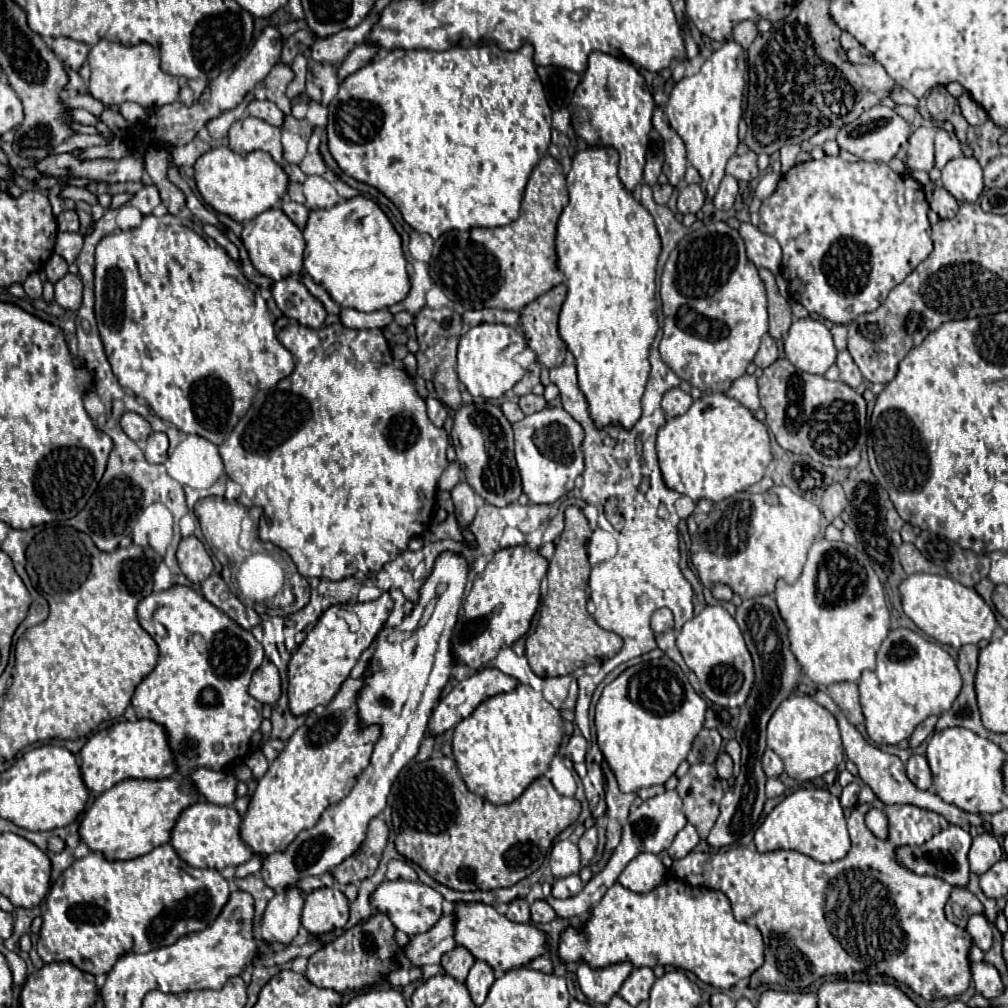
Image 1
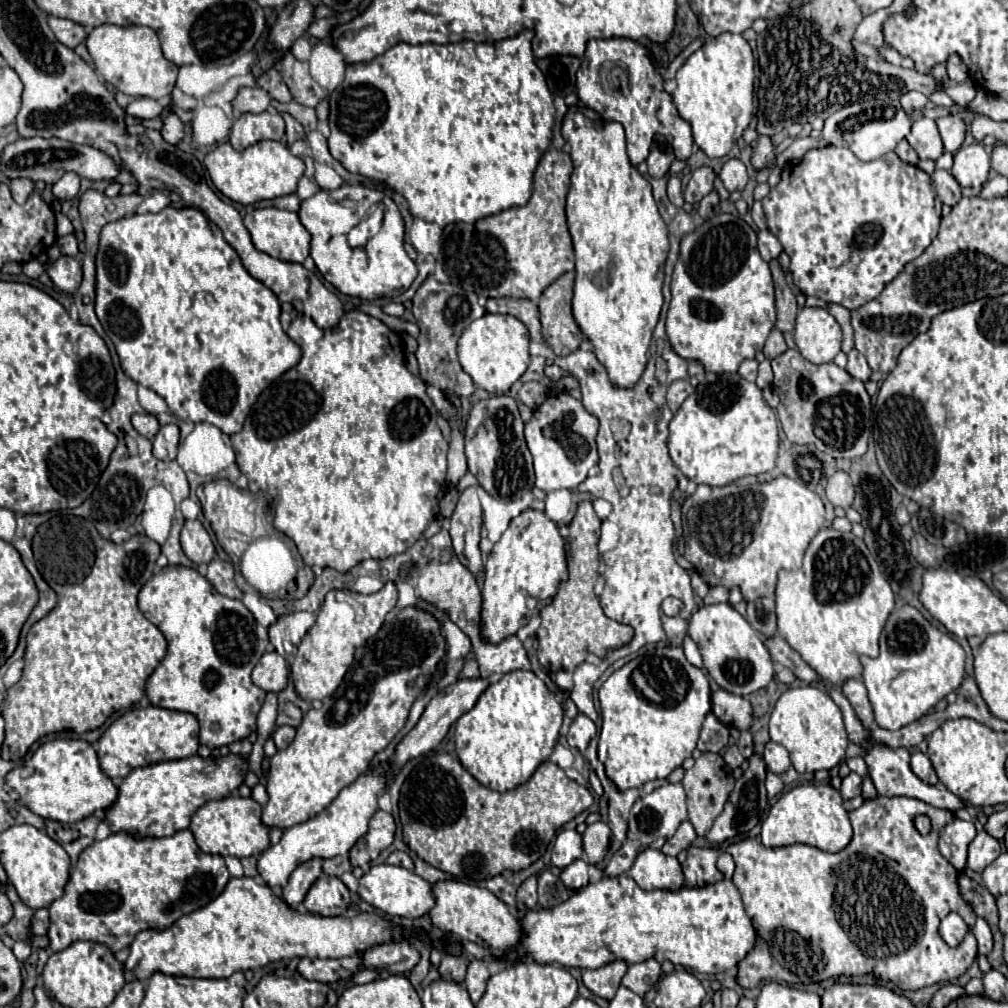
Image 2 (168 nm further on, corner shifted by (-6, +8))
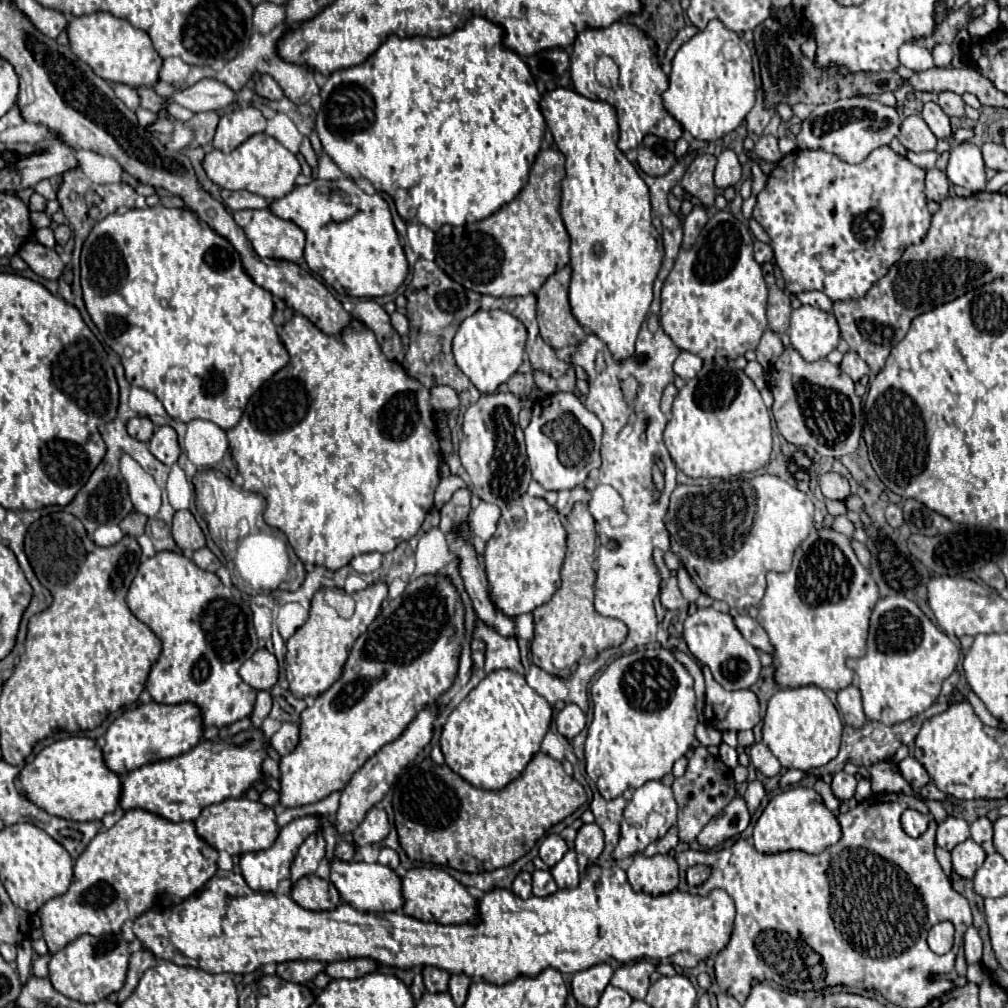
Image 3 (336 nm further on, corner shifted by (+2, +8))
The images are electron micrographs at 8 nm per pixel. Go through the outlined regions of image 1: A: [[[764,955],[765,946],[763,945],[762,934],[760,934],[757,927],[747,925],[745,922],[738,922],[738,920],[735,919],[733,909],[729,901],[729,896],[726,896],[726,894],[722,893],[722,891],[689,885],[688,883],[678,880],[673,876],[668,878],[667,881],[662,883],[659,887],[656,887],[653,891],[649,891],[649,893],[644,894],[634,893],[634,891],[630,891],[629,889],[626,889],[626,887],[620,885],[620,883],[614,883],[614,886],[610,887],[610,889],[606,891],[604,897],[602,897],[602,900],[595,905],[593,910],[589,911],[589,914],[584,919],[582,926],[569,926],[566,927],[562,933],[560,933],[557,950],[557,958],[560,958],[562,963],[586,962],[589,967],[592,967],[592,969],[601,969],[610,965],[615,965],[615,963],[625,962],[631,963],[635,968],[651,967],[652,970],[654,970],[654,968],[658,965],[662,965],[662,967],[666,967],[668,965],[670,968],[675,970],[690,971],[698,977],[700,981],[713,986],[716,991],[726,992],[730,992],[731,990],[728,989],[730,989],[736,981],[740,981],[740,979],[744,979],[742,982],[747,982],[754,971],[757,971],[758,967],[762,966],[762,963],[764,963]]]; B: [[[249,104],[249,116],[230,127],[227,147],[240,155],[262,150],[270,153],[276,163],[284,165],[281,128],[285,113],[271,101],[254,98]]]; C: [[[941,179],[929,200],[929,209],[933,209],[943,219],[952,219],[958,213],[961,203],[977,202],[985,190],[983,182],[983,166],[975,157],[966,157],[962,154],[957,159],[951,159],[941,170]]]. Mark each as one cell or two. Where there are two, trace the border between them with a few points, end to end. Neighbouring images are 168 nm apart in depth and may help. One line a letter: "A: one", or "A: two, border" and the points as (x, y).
A: one
B: two, border (249, 116), (256, 116), (280, 128)
C: two, border (939, 184), (949, 193), (959, 204)

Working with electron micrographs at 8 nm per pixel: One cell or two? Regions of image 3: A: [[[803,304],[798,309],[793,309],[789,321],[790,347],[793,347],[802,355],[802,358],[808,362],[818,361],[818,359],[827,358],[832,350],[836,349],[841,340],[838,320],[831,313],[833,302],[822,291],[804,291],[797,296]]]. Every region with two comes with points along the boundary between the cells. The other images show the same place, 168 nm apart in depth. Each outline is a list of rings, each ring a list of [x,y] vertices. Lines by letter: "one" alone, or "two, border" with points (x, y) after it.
A: two, border (803, 304), (811, 304), (830, 312)

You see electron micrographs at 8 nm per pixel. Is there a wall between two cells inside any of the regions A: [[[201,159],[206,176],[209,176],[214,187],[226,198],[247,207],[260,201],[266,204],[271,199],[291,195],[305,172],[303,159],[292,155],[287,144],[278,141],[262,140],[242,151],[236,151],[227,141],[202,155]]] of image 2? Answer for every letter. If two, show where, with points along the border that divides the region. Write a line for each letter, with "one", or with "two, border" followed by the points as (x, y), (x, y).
A: one

